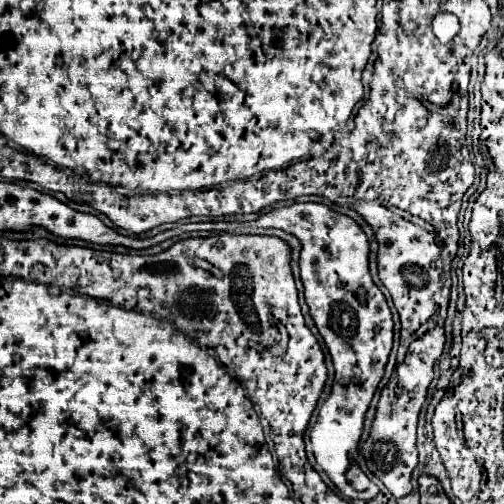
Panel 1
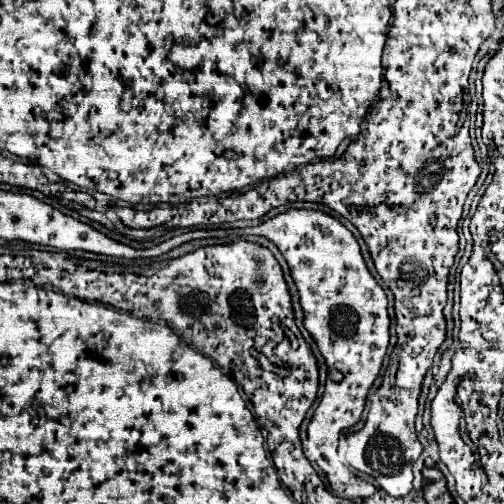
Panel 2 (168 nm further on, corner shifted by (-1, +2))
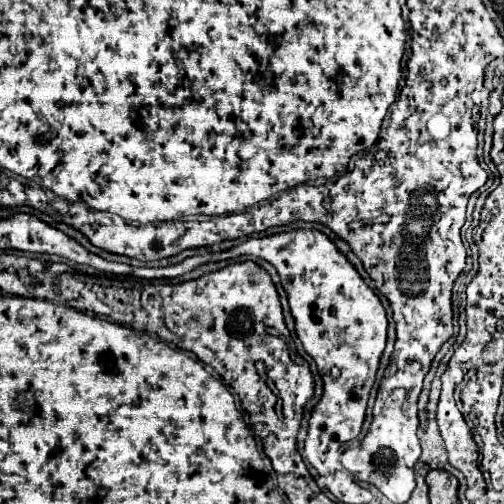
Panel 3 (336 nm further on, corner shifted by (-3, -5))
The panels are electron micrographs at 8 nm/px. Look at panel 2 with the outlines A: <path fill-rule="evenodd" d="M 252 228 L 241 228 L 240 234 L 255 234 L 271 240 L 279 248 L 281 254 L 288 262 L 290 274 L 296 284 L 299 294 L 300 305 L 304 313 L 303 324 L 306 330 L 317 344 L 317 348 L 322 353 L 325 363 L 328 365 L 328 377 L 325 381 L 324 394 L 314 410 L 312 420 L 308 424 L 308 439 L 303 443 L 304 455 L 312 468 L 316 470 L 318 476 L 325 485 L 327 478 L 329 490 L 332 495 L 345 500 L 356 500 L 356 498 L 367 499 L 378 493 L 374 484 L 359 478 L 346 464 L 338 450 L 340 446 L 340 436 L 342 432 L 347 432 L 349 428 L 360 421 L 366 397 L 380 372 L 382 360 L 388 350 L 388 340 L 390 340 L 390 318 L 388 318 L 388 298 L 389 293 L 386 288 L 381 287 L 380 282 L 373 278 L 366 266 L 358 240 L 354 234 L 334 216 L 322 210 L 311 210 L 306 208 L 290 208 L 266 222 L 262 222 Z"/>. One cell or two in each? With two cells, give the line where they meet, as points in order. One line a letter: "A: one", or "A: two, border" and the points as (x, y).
A: one

